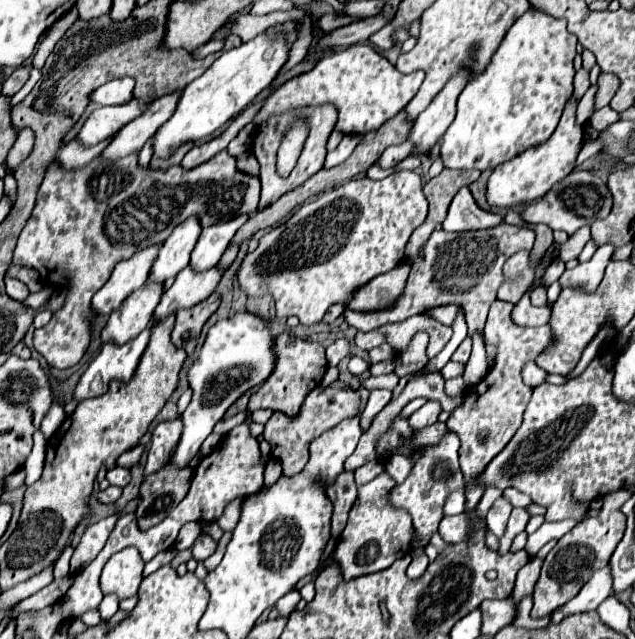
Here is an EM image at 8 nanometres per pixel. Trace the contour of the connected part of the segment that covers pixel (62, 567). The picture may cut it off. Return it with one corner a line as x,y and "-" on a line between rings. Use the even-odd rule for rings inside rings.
69,546
65,549
65,553
61,555
61,559
55,563
55,577
65,577
65,575
69,573
69,559
71,559
73,552
73,546

